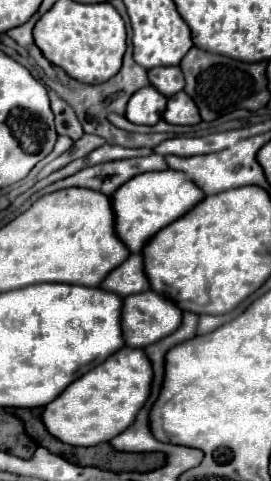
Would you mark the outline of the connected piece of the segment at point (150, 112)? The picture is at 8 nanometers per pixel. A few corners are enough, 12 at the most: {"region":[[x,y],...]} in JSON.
{"region":[[146,86],[130,98],[126,118],[154,126],[166,110],[166,96]]}

